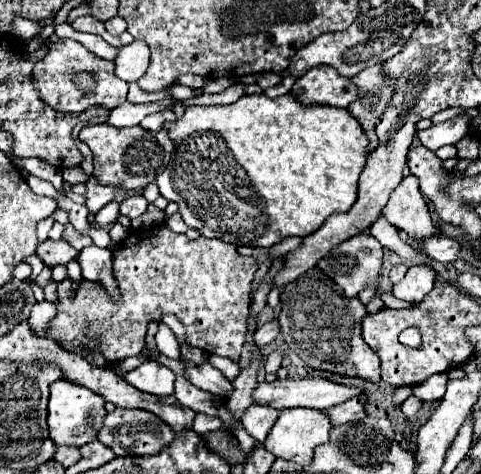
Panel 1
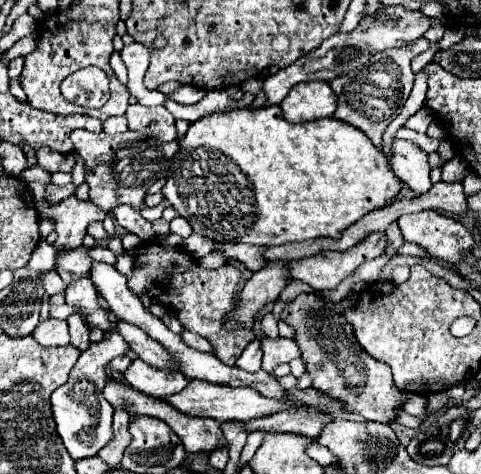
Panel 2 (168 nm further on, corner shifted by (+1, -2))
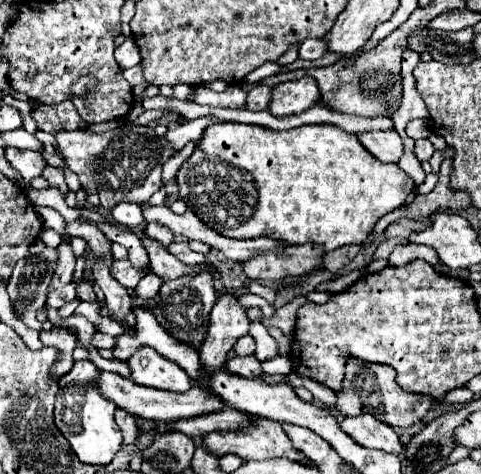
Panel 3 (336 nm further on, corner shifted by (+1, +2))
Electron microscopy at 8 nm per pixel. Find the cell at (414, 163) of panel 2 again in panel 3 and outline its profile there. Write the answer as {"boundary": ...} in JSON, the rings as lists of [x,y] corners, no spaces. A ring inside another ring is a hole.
{"boundary":[[[367,131],[359,133],[357,137],[361,145],[381,163],[399,163],[403,155],[403,143],[397,131]]]}

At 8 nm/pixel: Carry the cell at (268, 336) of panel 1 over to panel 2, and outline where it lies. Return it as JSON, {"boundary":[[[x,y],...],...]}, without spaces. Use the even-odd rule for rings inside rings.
{"boundary":[[[257,339],[249,343],[249,347],[243,351],[243,355],[237,359],[235,365],[243,371],[251,371],[251,373],[259,371],[261,369],[261,343]]]}

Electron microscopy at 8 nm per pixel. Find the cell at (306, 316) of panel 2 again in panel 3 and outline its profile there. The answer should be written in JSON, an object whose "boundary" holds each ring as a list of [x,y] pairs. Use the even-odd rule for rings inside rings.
{"boundary":[[[347,357],[345,361],[345,379],[343,379],[343,389],[335,391],[337,395],[337,411],[343,415],[363,415],[371,413],[379,421],[391,425],[391,427],[411,427],[423,415],[433,407],[431,399],[427,395],[419,393],[405,393],[399,389],[395,381],[395,369],[389,365],[379,365],[379,363],[367,363],[367,361],[357,361],[355,357]]]}

